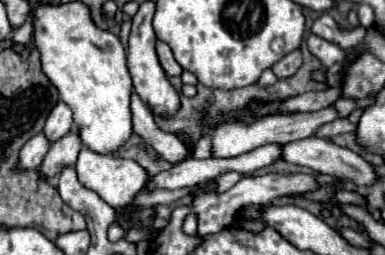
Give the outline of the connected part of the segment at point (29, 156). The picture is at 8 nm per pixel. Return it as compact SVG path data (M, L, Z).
M44 133L34 135L20 151L20 167L22 169L38 169L44 155L48 153L48 139L44 139Z

